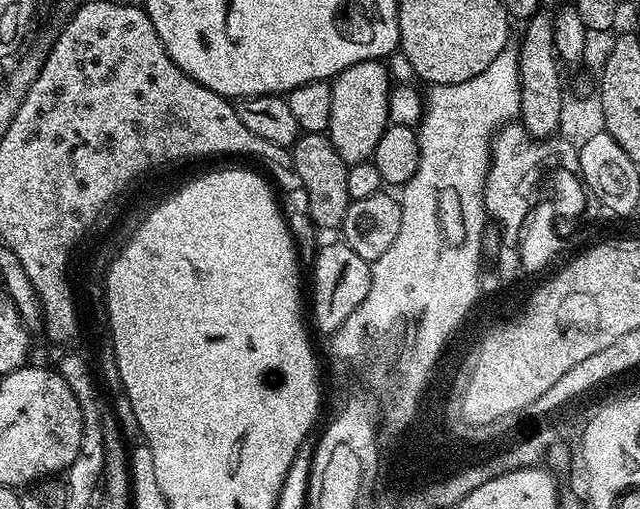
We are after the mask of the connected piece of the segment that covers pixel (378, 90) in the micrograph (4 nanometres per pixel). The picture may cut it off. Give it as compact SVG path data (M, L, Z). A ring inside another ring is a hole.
M383 61L359 62L331 79L332 99L330 100L330 124L327 135L331 138L338 156L346 163L369 161L378 144L382 140L382 132L390 124L388 121L388 92L390 89L390 70Z

